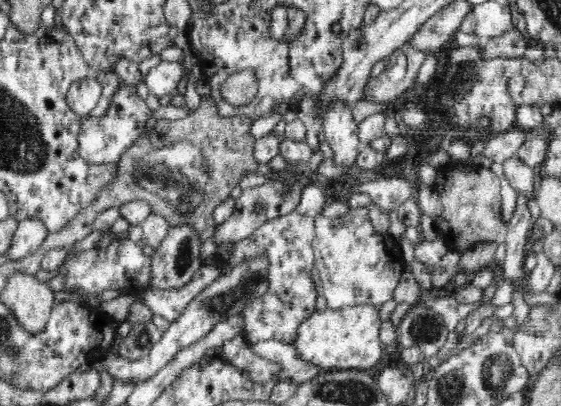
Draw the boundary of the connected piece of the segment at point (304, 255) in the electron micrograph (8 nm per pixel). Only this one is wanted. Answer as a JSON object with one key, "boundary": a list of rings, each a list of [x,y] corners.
{"boundary":[[[317,179],[301,183],[300,200],[297,207],[284,216],[265,222],[243,241],[223,245],[229,253],[229,264],[249,256],[269,256],[269,289],[263,297],[253,299],[243,313],[246,316],[245,339],[251,344],[275,340],[295,344],[299,340],[300,328],[316,313],[317,294],[311,280],[311,268],[315,263],[313,241],[315,241],[315,219],[322,217],[327,197]]]}

